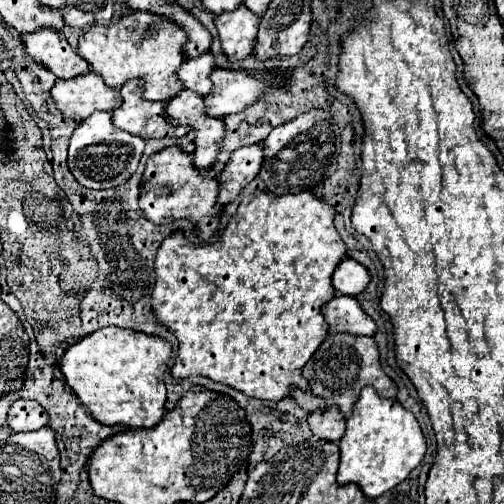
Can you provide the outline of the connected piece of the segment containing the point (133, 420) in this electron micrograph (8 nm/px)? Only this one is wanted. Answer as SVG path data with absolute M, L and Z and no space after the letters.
M108 326L68 346L58 360L58 370L64 374L66 386L70 386L96 422L152 428L164 416L164 372L170 352L172 346L158 336L140 336L140 332L124 332L122 328Z

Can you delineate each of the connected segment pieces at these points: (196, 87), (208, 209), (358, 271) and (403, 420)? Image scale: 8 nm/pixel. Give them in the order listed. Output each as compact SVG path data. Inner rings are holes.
M206 52L200 58L184 60L182 66L176 70L176 76L184 84L184 88L194 90L200 96L206 96L212 88L212 82L208 80L212 70L214 70L214 56Z
M168 146L148 158L140 186L140 208L152 224L170 224L172 220L190 220L202 240L210 240L218 230L220 212L216 210L218 180L202 178L192 164L192 154L186 154L178 146Z
M344 258L332 274L332 286L344 296L356 296L364 292L370 282L370 272L356 260Z
M372 386L360 392L352 416L346 420L346 432L338 442L340 468L338 484L358 484L366 498L378 498L400 484L424 458L426 442L412 412L404 410L396 400L376 396Z

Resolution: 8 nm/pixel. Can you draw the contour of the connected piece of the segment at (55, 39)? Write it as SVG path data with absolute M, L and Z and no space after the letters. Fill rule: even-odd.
M54 28L22 32L20 40L24 44L26 58L38 66L46 66L56 78L74 78L88 70L88 62L80 58Z

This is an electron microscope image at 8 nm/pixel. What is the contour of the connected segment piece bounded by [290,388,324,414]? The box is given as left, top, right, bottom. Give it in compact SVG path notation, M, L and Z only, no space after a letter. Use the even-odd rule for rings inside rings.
M294 388L290 392L290 396L300 404L300 408L304 408L308 414L316 412L316 410L324 410L324 400L320 400L318 396L312 396L312 392L302 392L298 388Z

